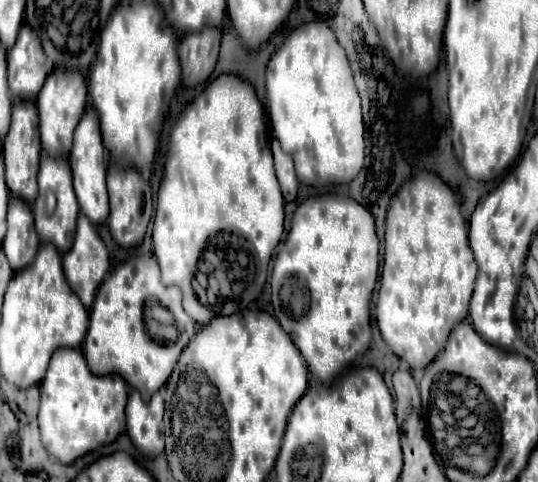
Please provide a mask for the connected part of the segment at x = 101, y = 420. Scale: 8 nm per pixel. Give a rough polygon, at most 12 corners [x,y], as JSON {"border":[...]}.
{"border":[[57,349],[41,443],[63,465],[125,431],[125,381]]}

